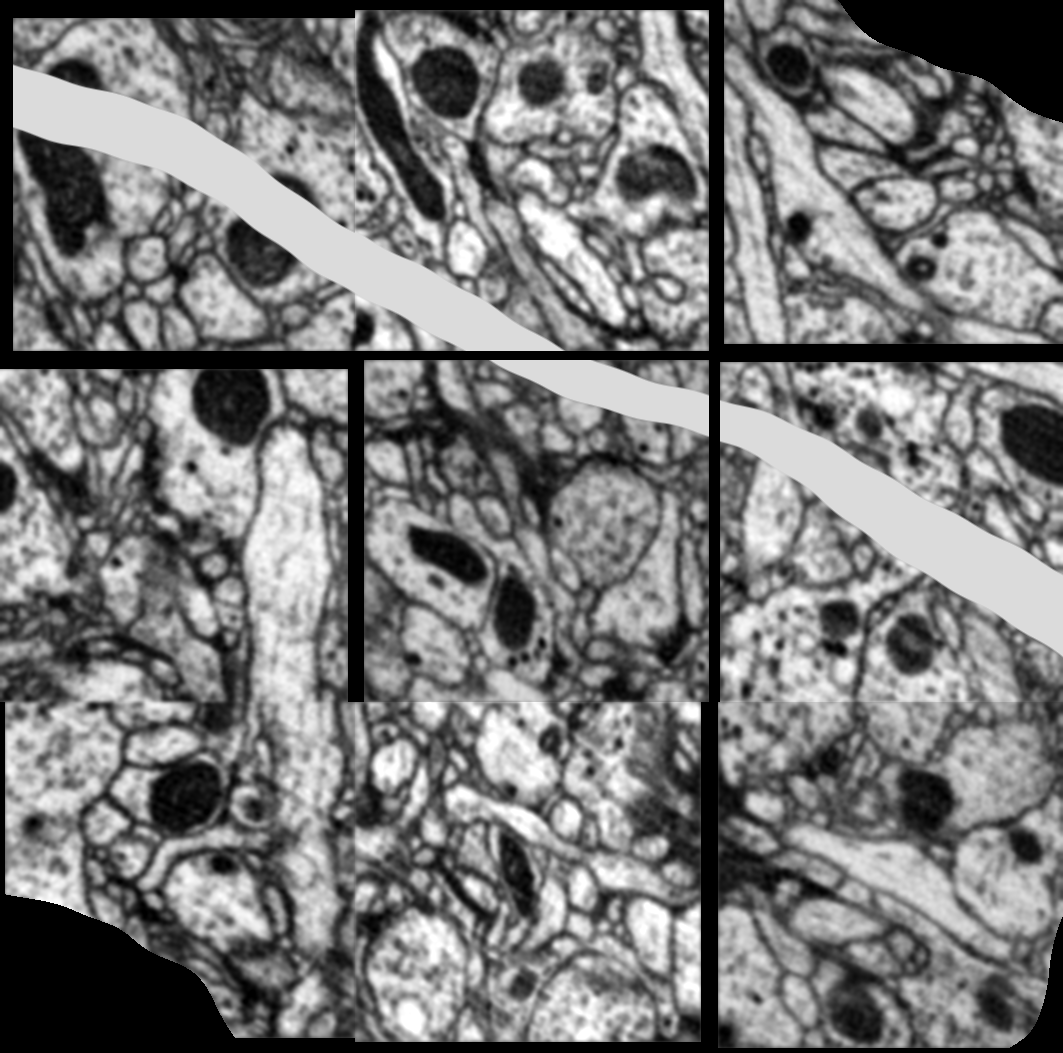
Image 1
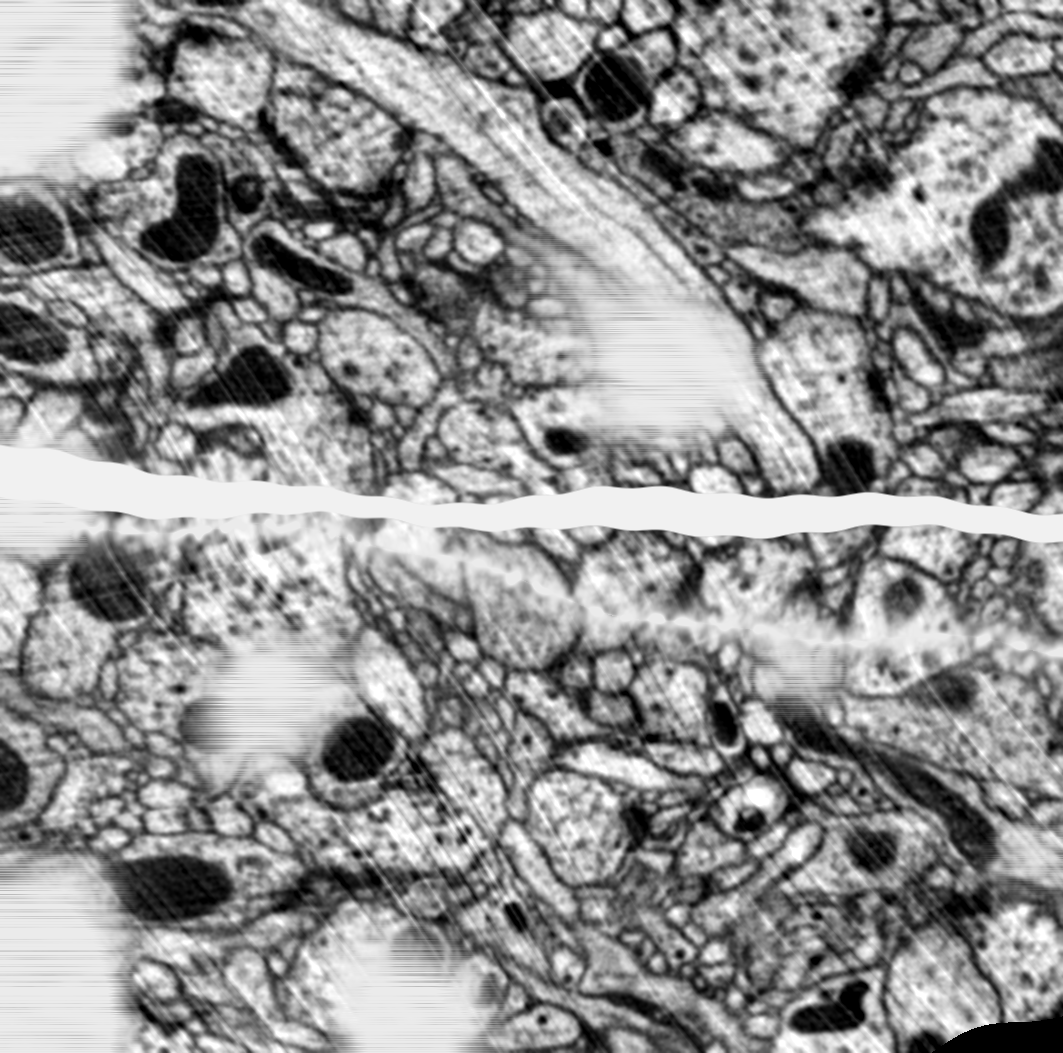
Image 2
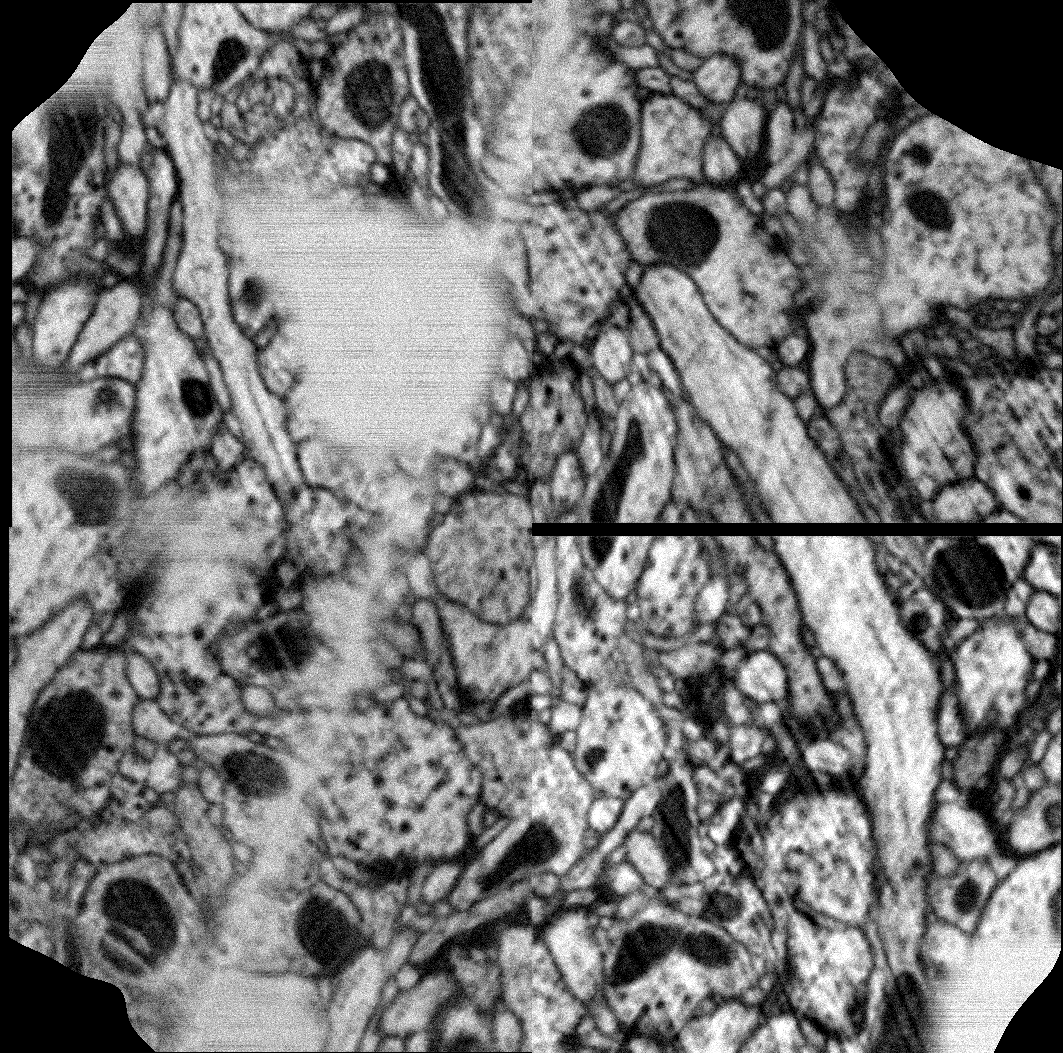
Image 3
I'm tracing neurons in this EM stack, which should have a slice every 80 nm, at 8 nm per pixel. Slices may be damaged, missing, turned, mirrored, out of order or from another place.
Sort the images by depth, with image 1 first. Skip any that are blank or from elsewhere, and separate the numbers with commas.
1, 3, 2

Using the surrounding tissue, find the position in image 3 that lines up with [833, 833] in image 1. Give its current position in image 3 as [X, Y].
[395, 927]

